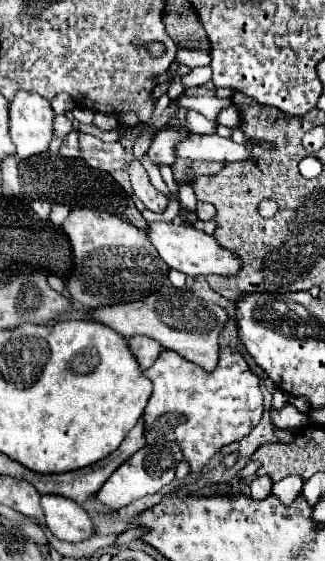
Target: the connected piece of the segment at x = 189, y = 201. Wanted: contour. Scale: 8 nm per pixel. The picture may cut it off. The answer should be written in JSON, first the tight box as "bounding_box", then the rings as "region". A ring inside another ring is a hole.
{"bounding_box":[179,185,197,213],"region":[[[181,185],[179,187],[179,199],[181,199],[181,205],[183,205],[185,213],[195,211],[197,197],[195,197],[195,191],[193,191],[193,185]]]}

